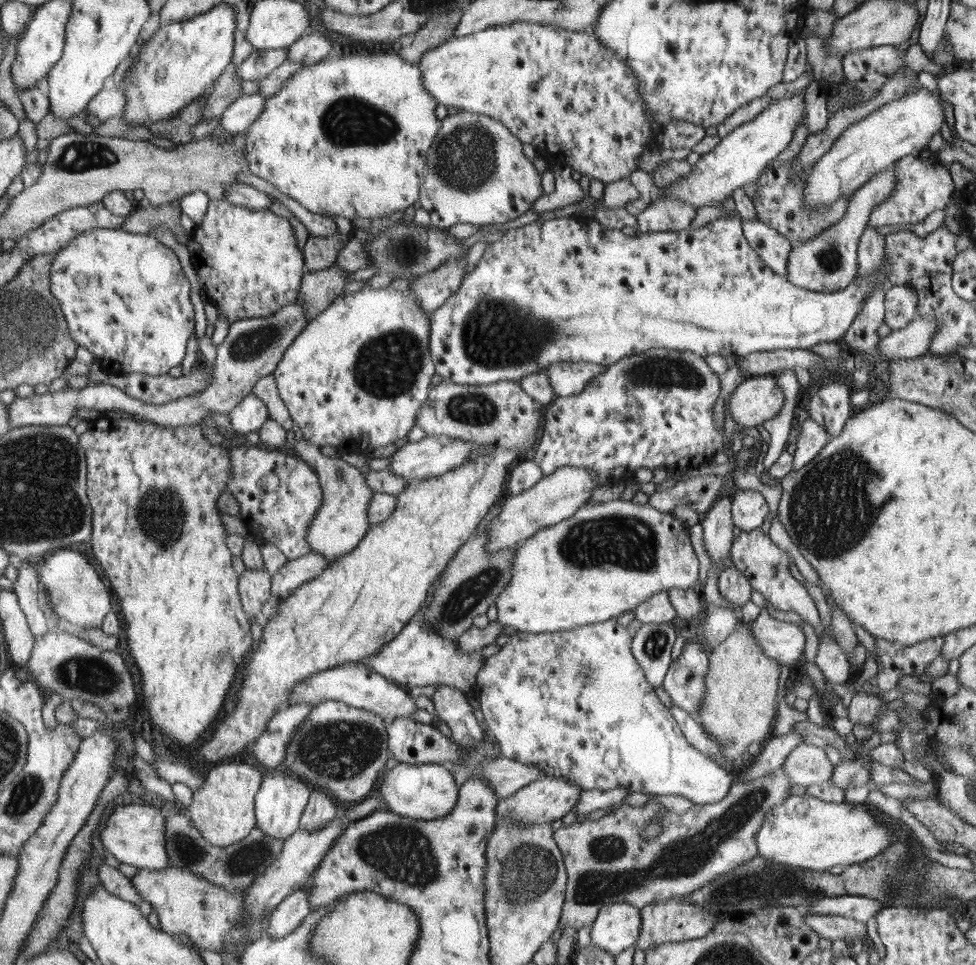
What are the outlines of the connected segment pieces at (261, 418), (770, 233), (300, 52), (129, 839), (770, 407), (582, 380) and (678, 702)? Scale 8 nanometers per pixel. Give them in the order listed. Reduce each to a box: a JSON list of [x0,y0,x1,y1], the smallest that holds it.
[[228,394,269,434],[740,217,792,276],[287,30,332,66],[98,803,170,870],[729,375,785,428],[544,362,606,397],[663,639,708,716]]

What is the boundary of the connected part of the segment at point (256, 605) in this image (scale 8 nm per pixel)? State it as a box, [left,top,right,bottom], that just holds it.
[238,569,272,618]

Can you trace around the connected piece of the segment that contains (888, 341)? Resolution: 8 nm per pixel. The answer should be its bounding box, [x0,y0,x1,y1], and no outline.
[878,314,937,358]

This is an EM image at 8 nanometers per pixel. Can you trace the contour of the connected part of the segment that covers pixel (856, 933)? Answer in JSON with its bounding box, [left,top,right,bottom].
[802,911,871,948]

